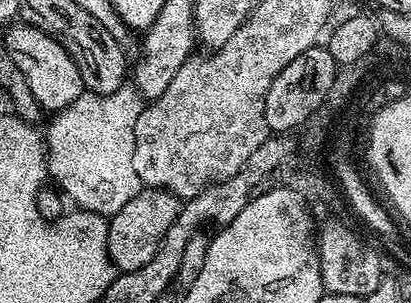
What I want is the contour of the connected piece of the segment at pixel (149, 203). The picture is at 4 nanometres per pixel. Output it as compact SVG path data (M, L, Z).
M143 188L134 199L109 218L107 233L108 257L119 272L140 269L152 261L165 239L171 225L177 219L181 202L172 192L163 188Z

